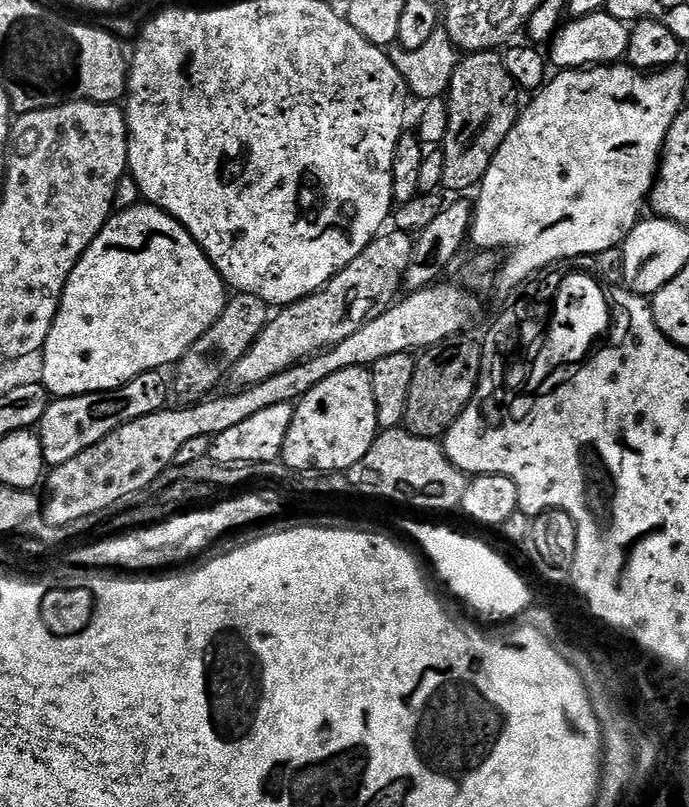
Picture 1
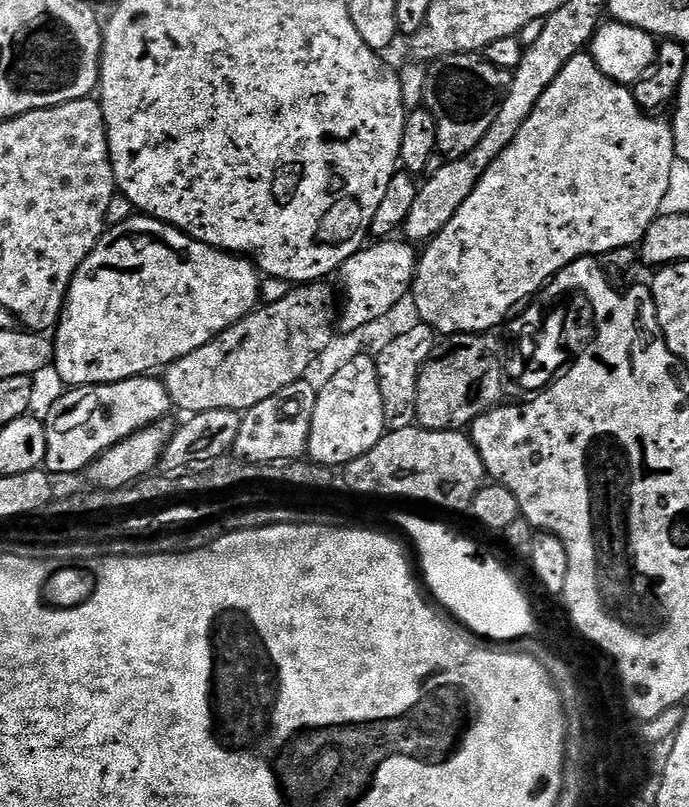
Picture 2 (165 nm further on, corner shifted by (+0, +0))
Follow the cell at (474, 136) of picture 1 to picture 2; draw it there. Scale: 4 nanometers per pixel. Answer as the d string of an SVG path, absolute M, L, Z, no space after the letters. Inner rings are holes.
M455 52L431 61L423 107L434 114L434 122L438 126L436 147L441 156L457 160L462 158L462 154L470 154L470 150L482 142L498 114L509 79L505 69L492 65L483 55L474 52Z

